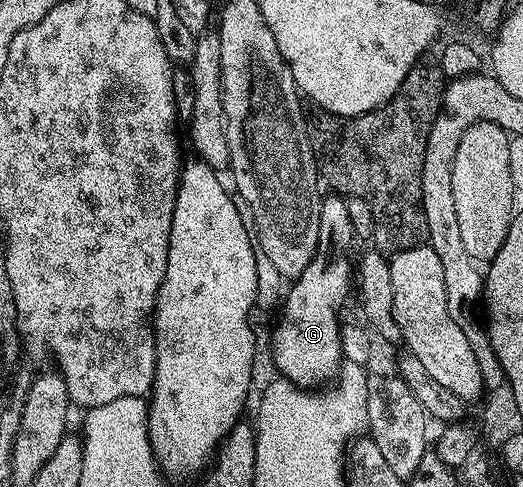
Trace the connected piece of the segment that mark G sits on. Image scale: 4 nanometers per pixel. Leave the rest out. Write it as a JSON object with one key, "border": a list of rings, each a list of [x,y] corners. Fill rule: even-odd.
{"border":[[[336,193],[325,194],[320,200],[318,249],[310,265],[287,288],[278,311],[280,320],[272,331],[272,359],[280,370],[277,372],[296,387],[323,388],[339,372],[342,323],[336,318],[348,299],[348,290],[354,287],[354,263],[348,260],[352,243],[354,236],[345,200]]]}

